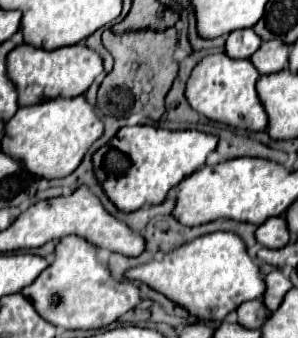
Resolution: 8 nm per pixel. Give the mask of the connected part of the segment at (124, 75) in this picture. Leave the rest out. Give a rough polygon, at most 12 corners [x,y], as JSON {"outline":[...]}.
{"outline":[[106,29],[114,69],[104,115],[158,121],[178,63],[178,29]]}

